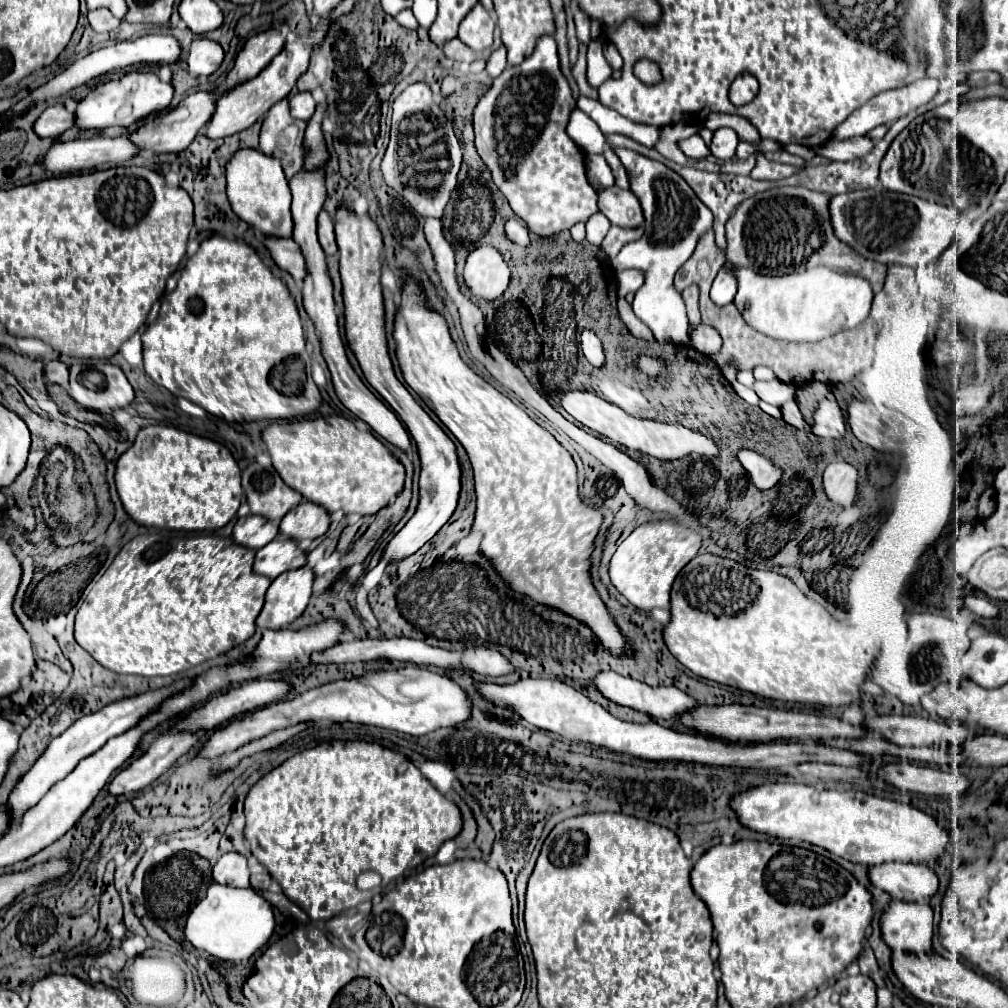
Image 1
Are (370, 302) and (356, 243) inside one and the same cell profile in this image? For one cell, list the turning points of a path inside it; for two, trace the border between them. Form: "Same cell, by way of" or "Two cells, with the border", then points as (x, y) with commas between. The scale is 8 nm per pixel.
Same cell, by way of (364, 275), (359, 266)

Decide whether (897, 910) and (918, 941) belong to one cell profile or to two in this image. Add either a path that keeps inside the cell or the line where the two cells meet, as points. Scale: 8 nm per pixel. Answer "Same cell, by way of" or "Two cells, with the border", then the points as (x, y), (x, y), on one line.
Same cell, by way of (923, 925)

